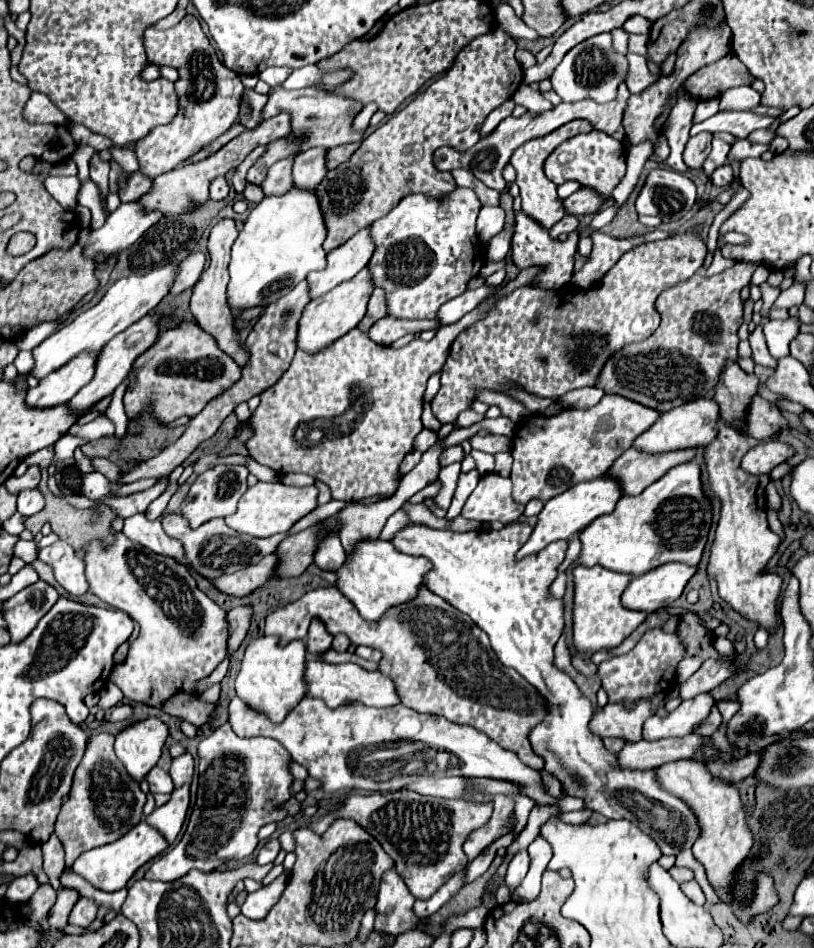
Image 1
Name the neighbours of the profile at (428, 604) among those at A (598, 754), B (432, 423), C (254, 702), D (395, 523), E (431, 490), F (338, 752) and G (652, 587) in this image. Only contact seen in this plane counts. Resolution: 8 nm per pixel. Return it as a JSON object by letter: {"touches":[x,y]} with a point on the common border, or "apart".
{"A":{"touches":[503,664]},"B":"apart","C":{"touches":[278,639]},"D":"apart","E":"apart","F":{"touches":[474,729]},"G":"apart"}

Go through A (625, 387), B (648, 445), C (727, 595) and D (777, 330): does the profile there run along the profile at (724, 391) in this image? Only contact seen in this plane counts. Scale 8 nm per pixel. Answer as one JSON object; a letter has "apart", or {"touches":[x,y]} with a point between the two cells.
{"A":{"touches":[722,368]},"B":{"touches":[718,405]},"C":{"touches":[728,423]},"D":"apart"}

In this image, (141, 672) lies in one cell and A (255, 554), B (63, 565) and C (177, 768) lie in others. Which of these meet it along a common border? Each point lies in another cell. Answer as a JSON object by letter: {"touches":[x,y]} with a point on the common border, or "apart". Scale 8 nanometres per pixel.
{"A":{"touches":[190,569]},"B":{"touches":[84,572]},"C":"apart"}

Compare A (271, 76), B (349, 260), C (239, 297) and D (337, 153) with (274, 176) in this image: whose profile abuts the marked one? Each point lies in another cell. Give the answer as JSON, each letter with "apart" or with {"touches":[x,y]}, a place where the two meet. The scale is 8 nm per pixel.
{"A":"apart","B":"apart","C":{"touches":[280,194]},"D":"apart"}

